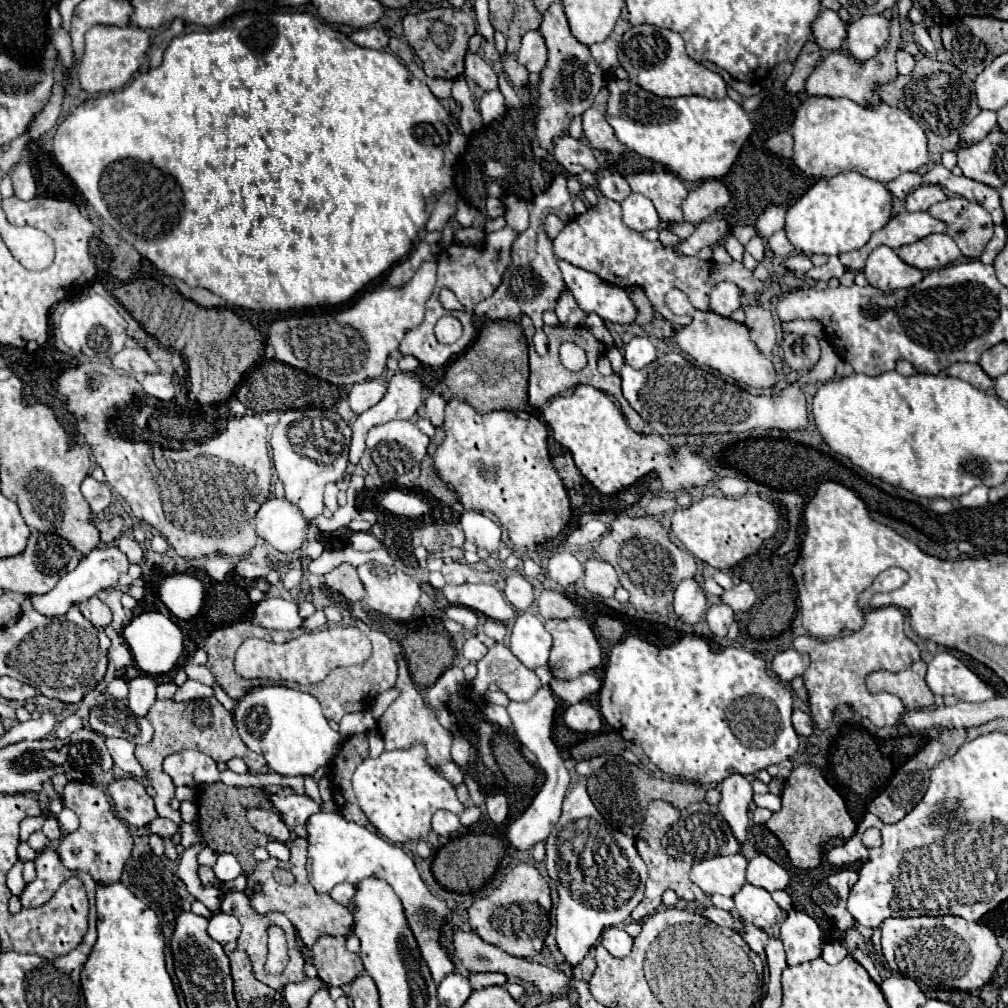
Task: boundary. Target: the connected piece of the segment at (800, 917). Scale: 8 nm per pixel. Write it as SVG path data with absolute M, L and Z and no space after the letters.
M788 911L788 917L780 927L780 939L786 949L788 965L814 961L822 955L822 931L804 911Z

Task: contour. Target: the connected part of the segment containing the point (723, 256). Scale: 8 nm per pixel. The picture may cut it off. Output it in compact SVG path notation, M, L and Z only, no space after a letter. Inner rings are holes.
M720 237L720 239L716 241L716 249L714 249L714 255L712 255L712 259L718 261L718 263L730 263L730 261L732 261L732 257L728 255L728 251L726 251L726 247L724 247L724 239L726 239L726 237Z

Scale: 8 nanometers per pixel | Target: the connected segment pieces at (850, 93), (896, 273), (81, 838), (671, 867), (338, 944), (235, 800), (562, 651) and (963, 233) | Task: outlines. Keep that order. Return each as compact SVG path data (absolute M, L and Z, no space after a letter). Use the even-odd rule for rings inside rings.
M894 19L894 31L890 31L890 39L888 43L884 43L884 47L880 49L880 53L866 61L856 65L854 59L850 59L850 55L844 55L840 51L832 51L826 55L826 59L814 69L814 73L810 75L808 83L806 83L806 97L810 95L834 95L834 97L848 97L854 103L862 103L862 105L876 105L880 103L878 95L874 95L874 85L876 81L880 83L888 83L890 79L894 79L896 73L896 51L902 45L902 27L900 21Z
M876 247L864 267L864 275L870 285L882 291L894 291L898 287L912 287L922 279L922 271L906 265L894 249Z
M70 781L64 789L64 807L72 809L80 817L80 827L68 833L58 847L60 861L70 871L86 871L96 883L110 885L122 875L122 867L132 851L132 835L126 825L114 815L108 797L96 785L88 781Z
M652 801L648 805L642 829L636 837L636 849L642 857L642 861L648 865L648 873L650 873L650 877L646 881L644 899L632 911L632 919L642 921L644 917L652 915L662 905L660 897L666 889L676 891L676 895L680 899L702 903L706 899L706 895L688 877L694 861L710 859L716 855L740 853L742 843L732 835L724 817L718 815L716 805L708 805L706 801L700 801L700 803L690 803L684 809L676 809L668 801Z
M320 937L310 949L312 961L318 969L318 975L326 985L342 987L352 983L362 971L362 959L356 953L350 953L344 945L344 937Z
M208 783L198 787L198 827L200 835L206 841L210 849L216 853L232 853L238 863L240 863L244 873L251 875L256 868L257 861L253 857L253 852L257 847L265 847L268 843L268 836L256 831L248 822L246 811L252 807L262 807L270 809L268 795L264 795L256 787L226 787L224 783ZM222 807L230 811L230 815L222 815Z
M572 617L572 619L564 619L564 621L546 621L546 629L554 639L548 665L550 665L550 673L556 679L566 679L566 681L576 679L582 673L596 669L600 665L602 651L600 651L594 631L590 629L590 625L584 617Z
M950 197L946 201L934 203L928 213L946 221L948 235L958 243L966 259L980 259L994 233L994 223L984 207L970 203L964 197Z

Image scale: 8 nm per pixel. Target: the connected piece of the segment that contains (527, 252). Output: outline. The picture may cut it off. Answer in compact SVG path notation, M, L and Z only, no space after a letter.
M556 175L552 179L550 187L532 201L530 227L524 233L520 233L520 237L516 239L516 243L512 247L512 263L506 269L500 287L494 291L492 297L488 297L476 305L474 313L478 317L510 319L510 317L518 317L518 315L528 315L534 321L534 325L540 329L542 327L542 313L552 311L556 307L556 299L564 291L566 283L564 283L562 273L558 269L558 259L552 251L552 239L544 231L544 221L546 221L546 215L550 215L550 213L564 219L564 223L568 223L576 215L574 207L572 207L572 197L566 189L564 175Z

